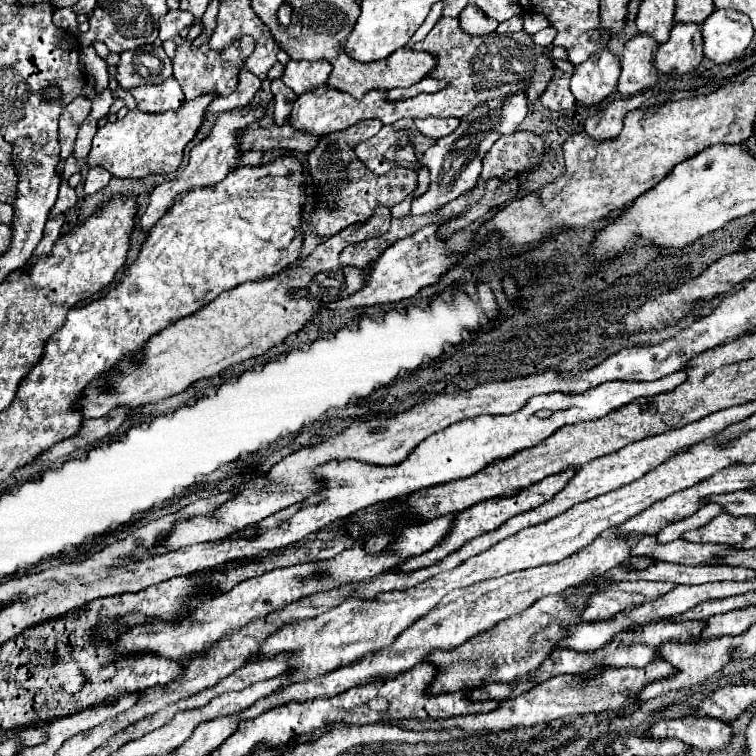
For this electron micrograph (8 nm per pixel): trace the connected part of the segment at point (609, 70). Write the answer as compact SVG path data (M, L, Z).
M604 49L602 53L592 55L586 63L576 67L570 89L576 97L576 103L584 107L596 107L616 91L618 79L620 61L608 49Z

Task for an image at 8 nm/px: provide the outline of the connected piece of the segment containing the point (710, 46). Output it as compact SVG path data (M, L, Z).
M716 9L702 23L704 55L716 65L730 63L738 59L750 45L754 29L746 15L736 11Z

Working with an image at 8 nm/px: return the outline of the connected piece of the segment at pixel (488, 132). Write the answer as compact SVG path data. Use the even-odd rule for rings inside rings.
M518 91L510 99L506 99L506 103L500 103L500 99L492 99L490 103L484 103L482 107L476 107L468 117L462 117L460 127L454 133L438 139L436 145L430 147L422 155L420 163L430 173L428 191L418 195L412 201L410 213L406 217L416 217L416 215L422 215L422 213L438 211L448 201L452 201L452 199L464 195L466 191L470 191L476 185L478 175L482 171L482 155L494 145L494 141L498 139L500 133L510 133L510 131L518 129L518 125L526 117L526 113L528 113L526 97L522 95L522 91Z

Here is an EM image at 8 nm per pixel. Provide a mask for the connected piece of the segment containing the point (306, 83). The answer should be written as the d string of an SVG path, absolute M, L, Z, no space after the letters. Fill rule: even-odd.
M292 61L286 65L282 81L296 95L312 91L314 87L326 85L330 75L330 63L326 61Z

